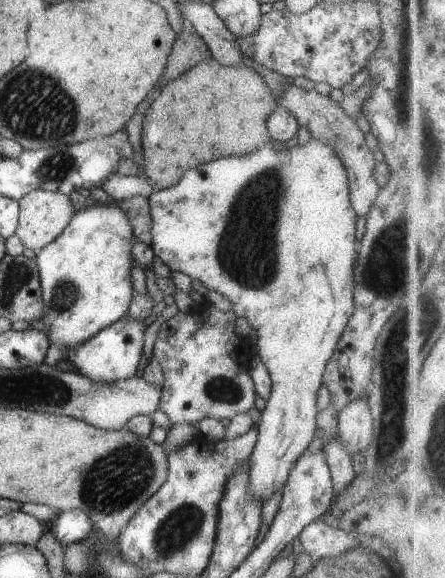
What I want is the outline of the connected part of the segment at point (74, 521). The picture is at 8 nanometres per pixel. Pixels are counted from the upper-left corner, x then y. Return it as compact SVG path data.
M74 509L71 511L58 511L56 520L49 524L47 529L65 547L86 540L94 527L94 522L88 518L88 514Z

